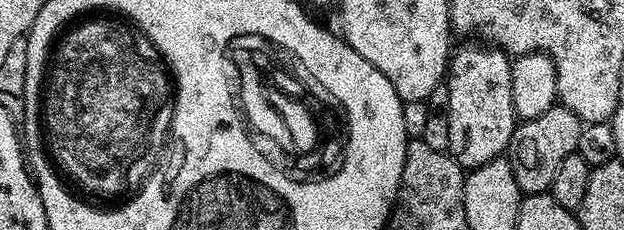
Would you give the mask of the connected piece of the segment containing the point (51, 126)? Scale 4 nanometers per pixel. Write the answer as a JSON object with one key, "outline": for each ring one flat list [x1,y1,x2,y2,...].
{"outline":[[105,18,109,19,78,22,78,27,56,44,43,91,43,127,47,139,49,135,47,147,56,166,62,172,65,170,79,186,97,195,128,196,140,191,150,174,151,166,141,158,153,147,153,122,164,109,165,102,166,107,170,102,171,79,156,47,142,31,120,18]]}

